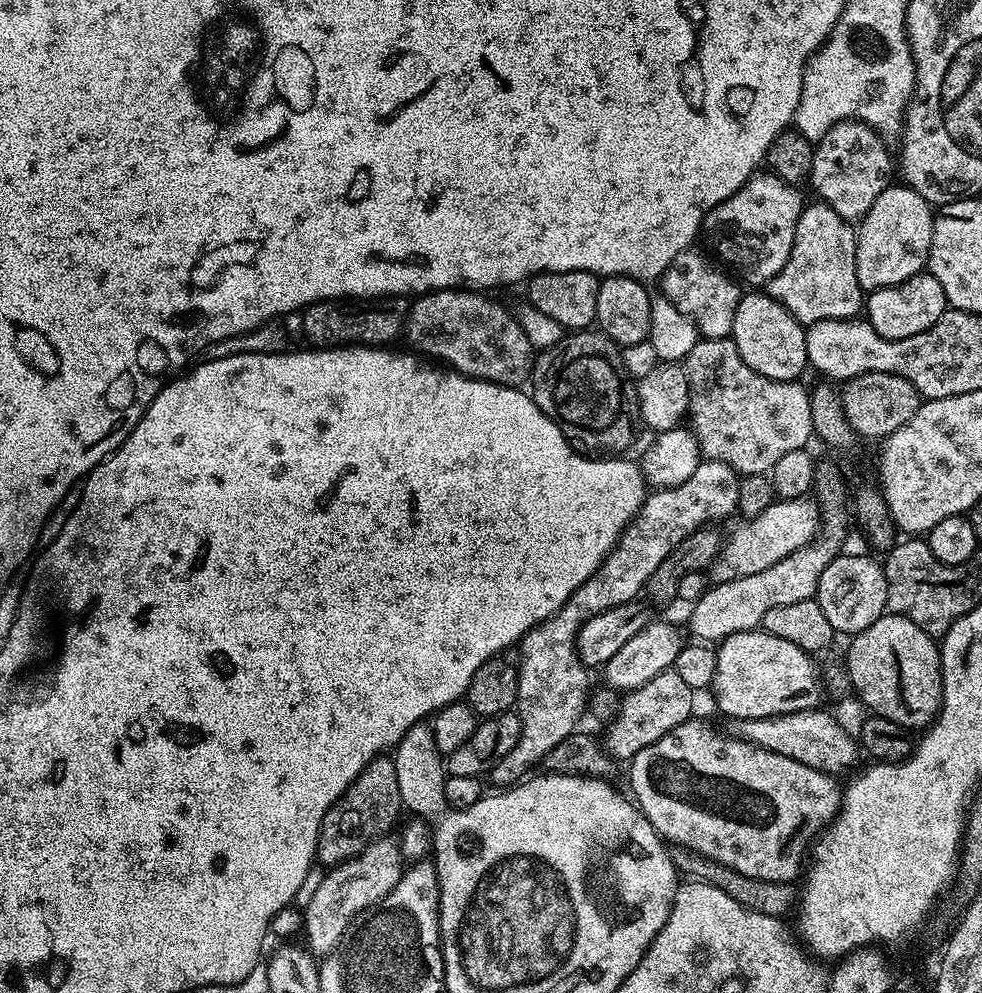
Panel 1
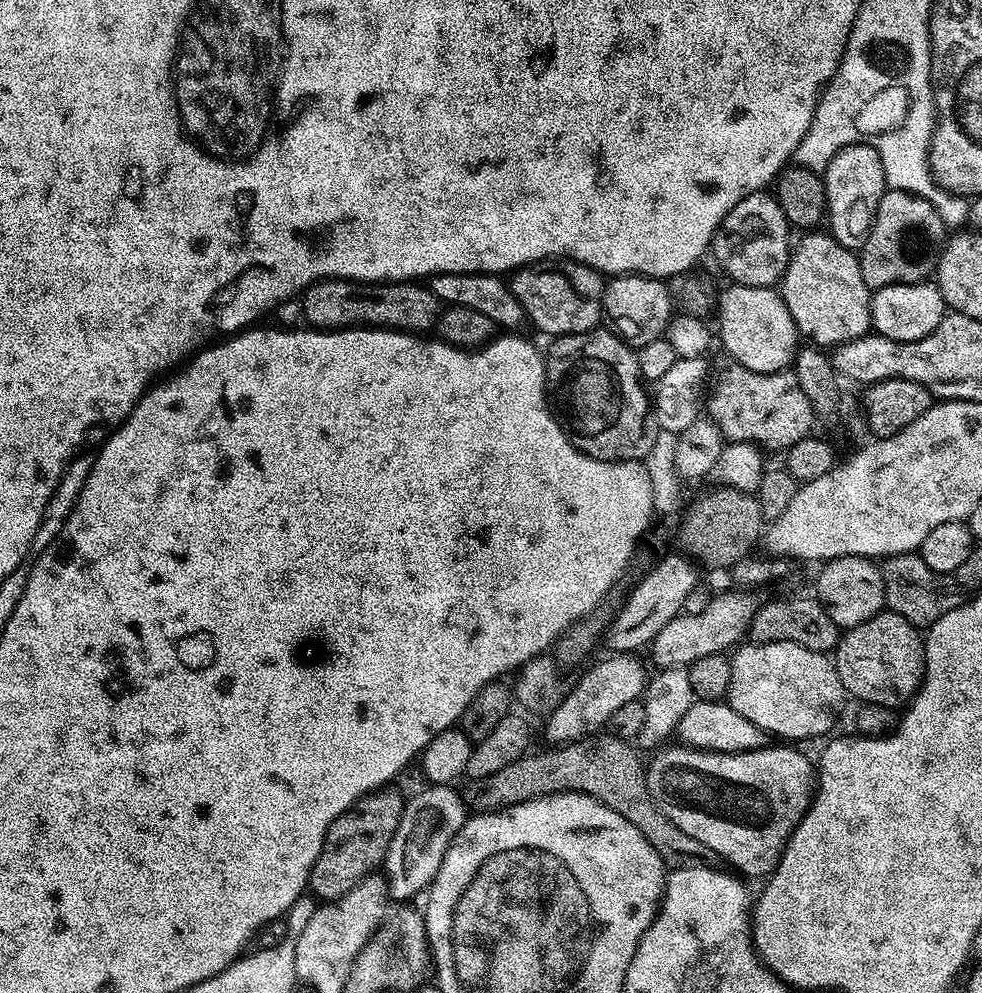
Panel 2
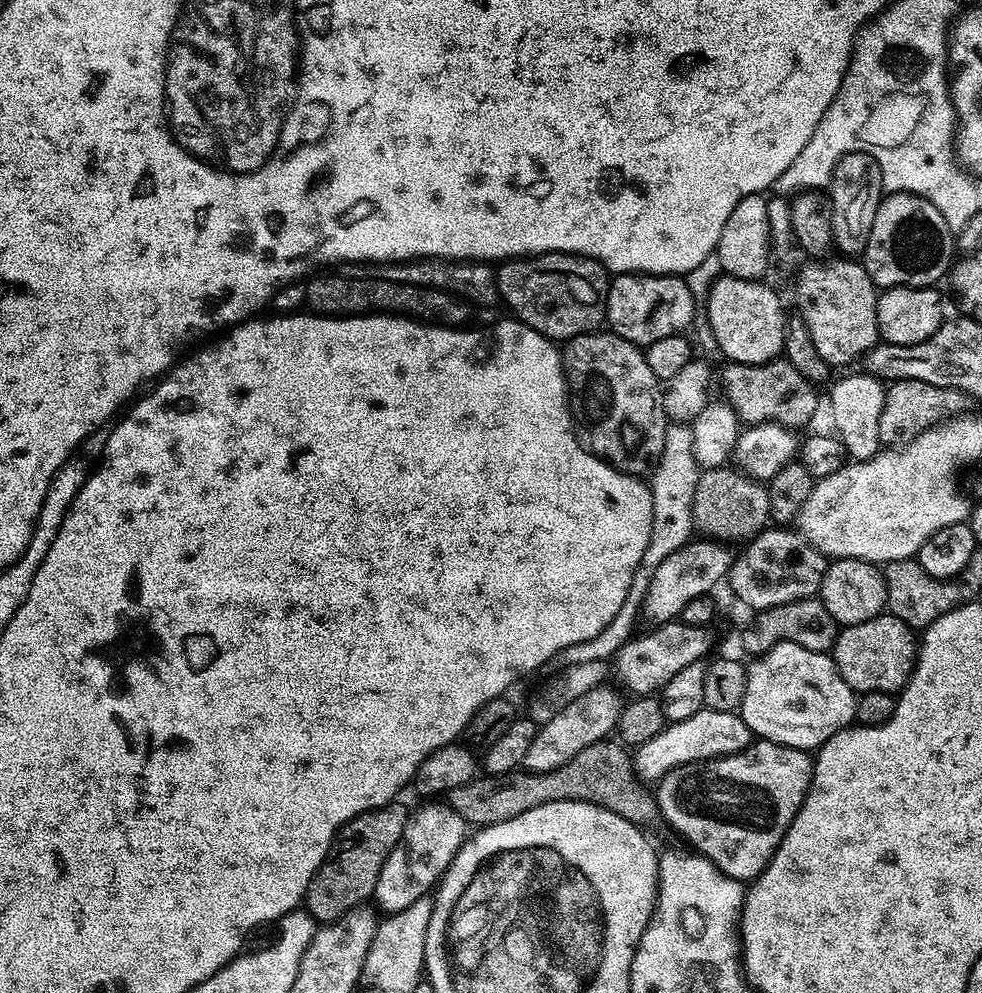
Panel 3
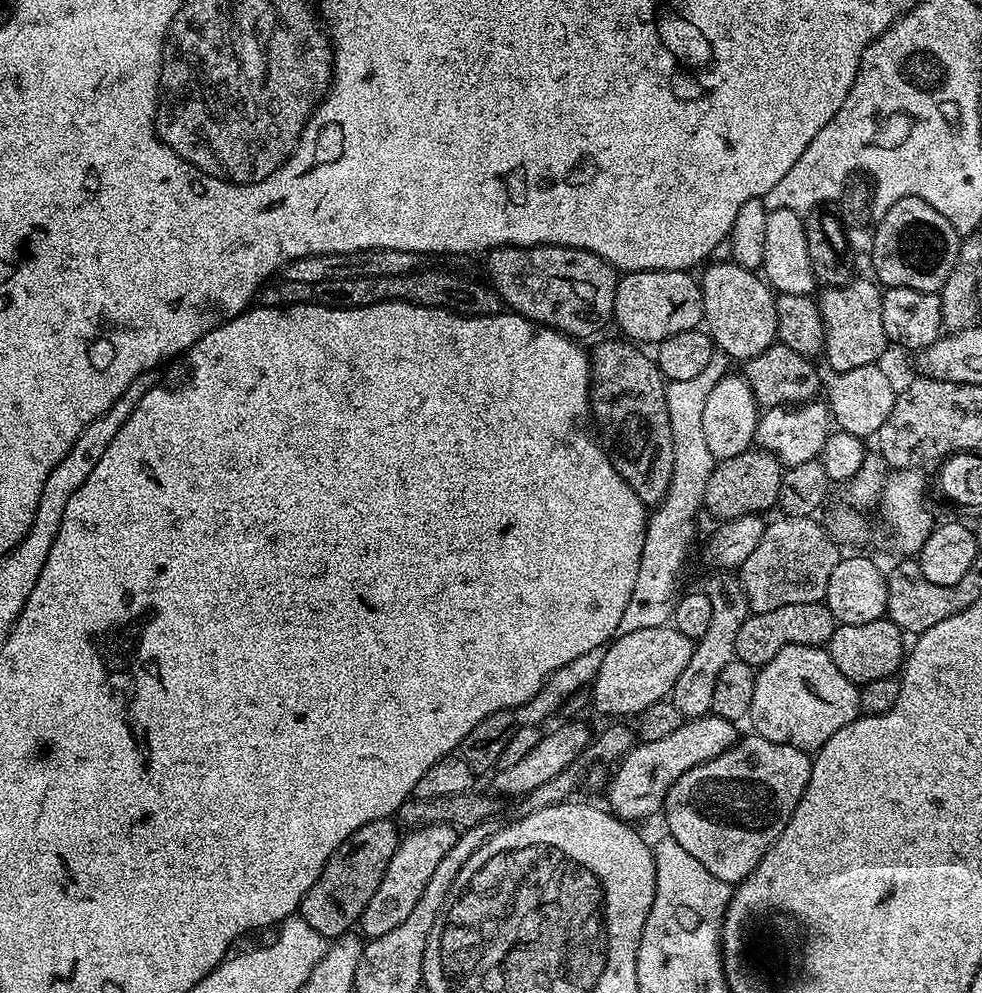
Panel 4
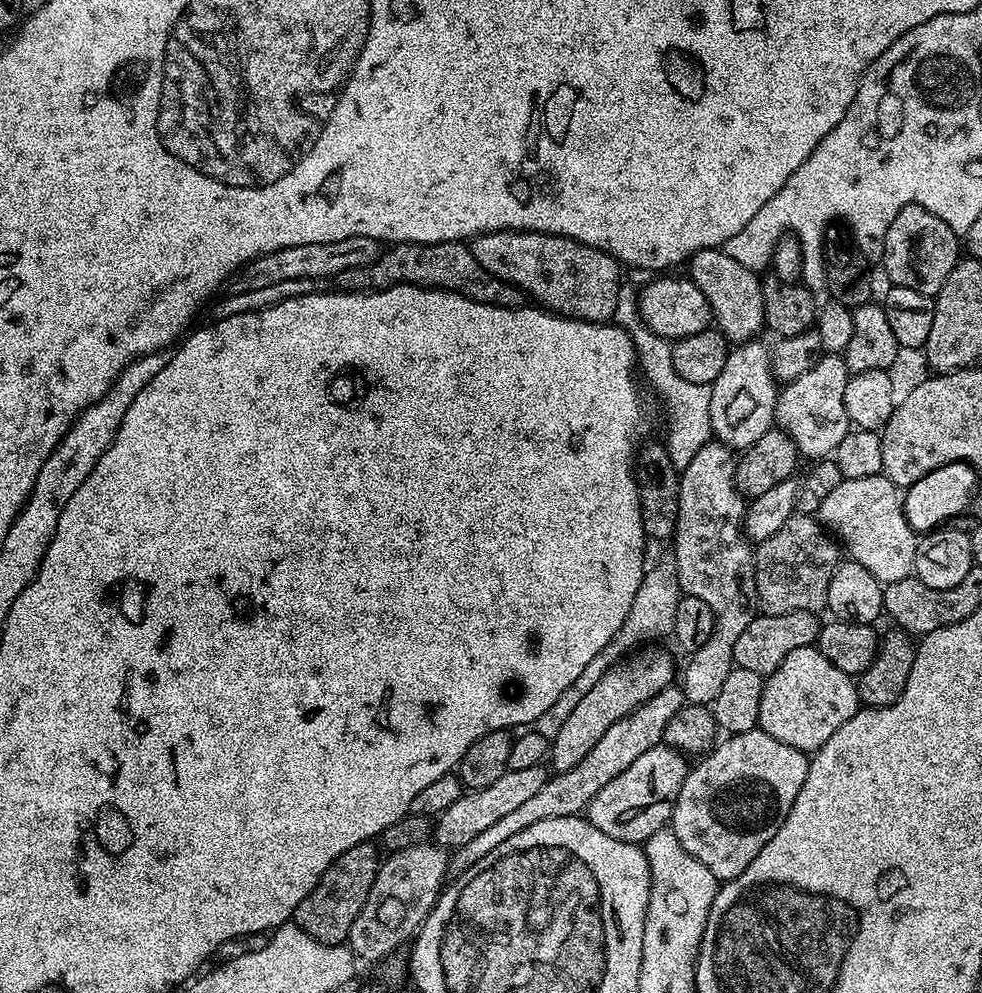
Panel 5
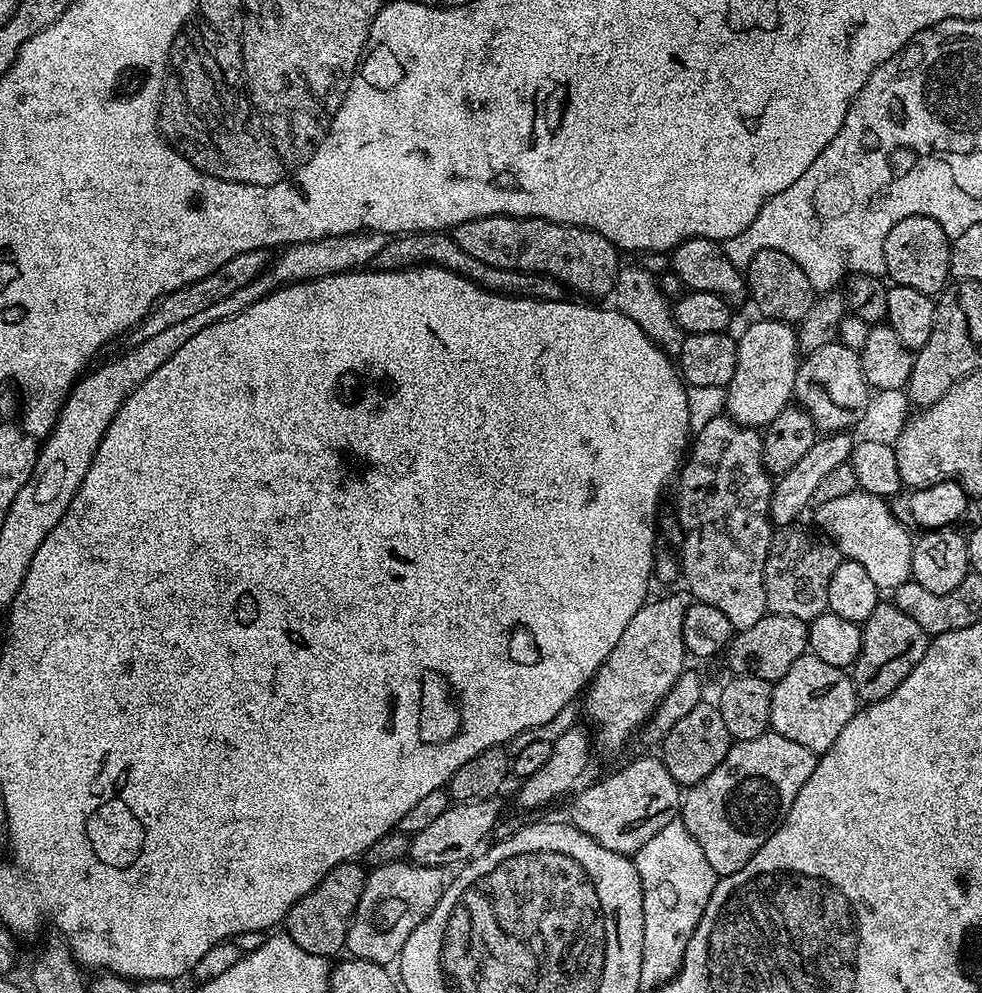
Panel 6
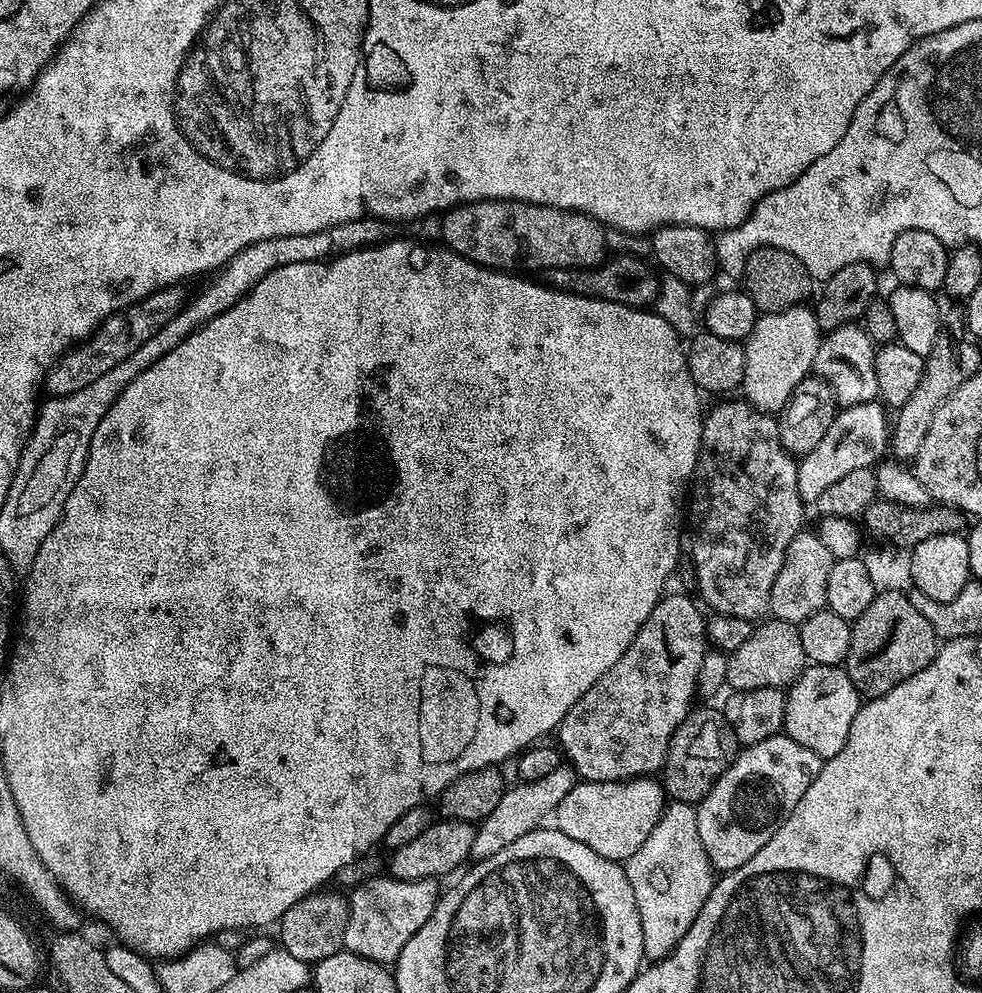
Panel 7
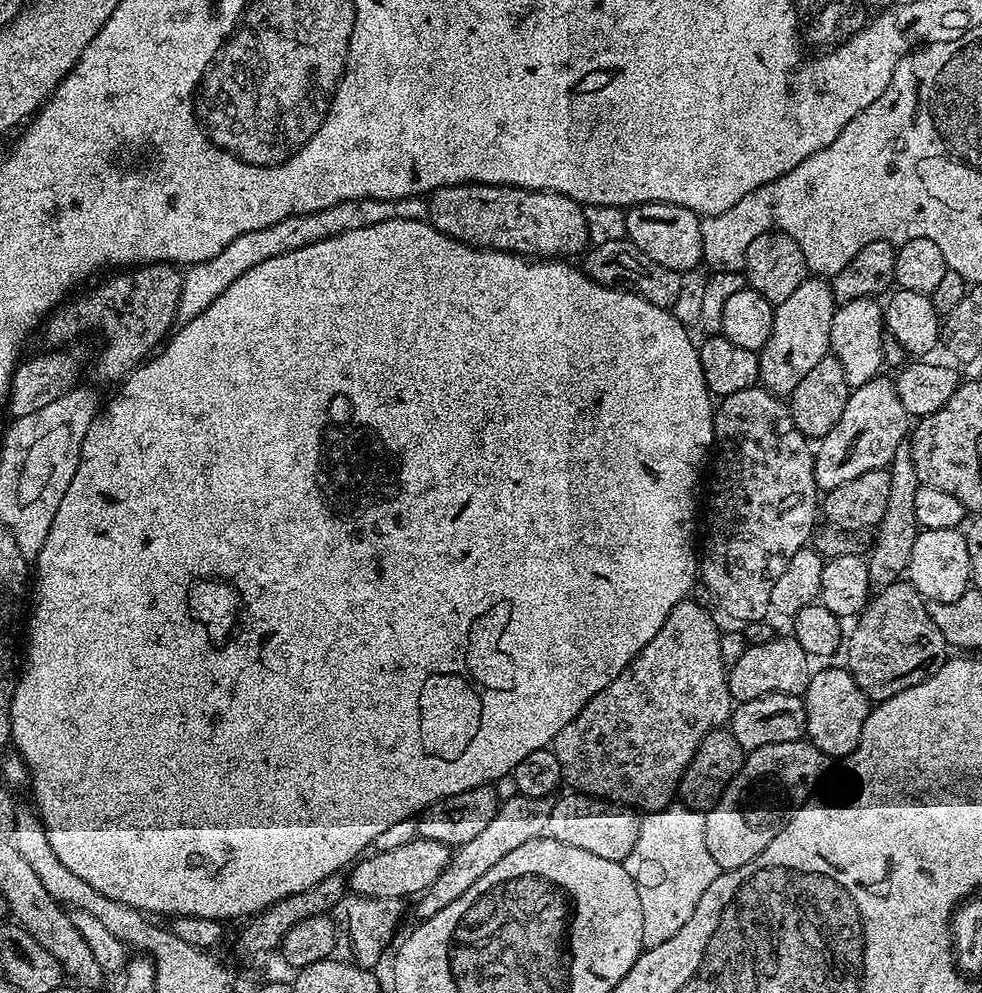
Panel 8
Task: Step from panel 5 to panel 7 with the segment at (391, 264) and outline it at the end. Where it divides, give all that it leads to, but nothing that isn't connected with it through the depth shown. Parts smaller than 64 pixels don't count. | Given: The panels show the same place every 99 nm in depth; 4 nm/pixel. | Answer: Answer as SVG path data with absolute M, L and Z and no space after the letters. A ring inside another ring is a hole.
M609 255L601 264L595 264L592 268L549 268L543 273L542 280L549 288L570 294L618 302L631 308L644 308L655 305L661 284L661 277L656 276L657 269L649 264L636 256Z

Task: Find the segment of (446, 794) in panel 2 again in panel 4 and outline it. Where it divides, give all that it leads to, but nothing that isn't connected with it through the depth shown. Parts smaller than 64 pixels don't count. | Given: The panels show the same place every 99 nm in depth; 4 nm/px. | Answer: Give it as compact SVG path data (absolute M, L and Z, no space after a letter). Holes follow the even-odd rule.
M435 824L411 829L401 839L398 850L394 850L394 858L390 858L386 866L386 874L378 890L374 890L374 898L370 898L366 910L360 916L358 928L368 940L390 934L396 926L410 918L411 910L423 898L423 892L435 881L432 879L435 878L436 871L439 868L441 871L446 854L454 846L457 835L457 829L452 825Z

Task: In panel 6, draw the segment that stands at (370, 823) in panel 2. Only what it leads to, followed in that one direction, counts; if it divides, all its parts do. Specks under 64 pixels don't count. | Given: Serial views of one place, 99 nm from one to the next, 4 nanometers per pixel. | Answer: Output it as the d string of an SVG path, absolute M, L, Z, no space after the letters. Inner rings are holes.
M360 862L334 866L334 870L330 870L326 878L322 878L322 882L318 882L318 886L310 890L310 894L290 906L282 922L283 931L291 940L298 942L298 946L302 946L306 954L332 958L339 948L341 951L347 945L352 915L358 906L358 898L362 898L365 875L365 865Z

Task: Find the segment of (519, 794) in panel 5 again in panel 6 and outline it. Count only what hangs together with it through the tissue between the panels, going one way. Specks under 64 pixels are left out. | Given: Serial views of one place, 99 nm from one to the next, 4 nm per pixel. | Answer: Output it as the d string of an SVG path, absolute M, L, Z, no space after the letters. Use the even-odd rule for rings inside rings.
M493 798L491 800L471 800L468 804L453 803L435 822L430 822L426 830L415 833L411 837L408 846L411 863L443 869L444 864L460 866L471 860L477 849L485 843L483 840L491 834L492 827L499 822L500 802L499 799Z

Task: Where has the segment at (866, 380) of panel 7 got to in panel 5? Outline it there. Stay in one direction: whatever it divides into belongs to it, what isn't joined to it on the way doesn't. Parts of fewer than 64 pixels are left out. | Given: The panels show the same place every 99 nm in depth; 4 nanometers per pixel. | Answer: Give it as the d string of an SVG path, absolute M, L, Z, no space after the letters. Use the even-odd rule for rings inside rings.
M821 355L820 360L810 370L806 370L798 378L787 381L779 389L776 397L776 418L775 427L780 428L794 442L797 453L801 457L809 456L809 461L815 462L821 458L828 458L835 453L838 442L846 438L850 431L850 421L846 412L846 405L843 402L843 392L846 390L850 377L848 367L843 355Z

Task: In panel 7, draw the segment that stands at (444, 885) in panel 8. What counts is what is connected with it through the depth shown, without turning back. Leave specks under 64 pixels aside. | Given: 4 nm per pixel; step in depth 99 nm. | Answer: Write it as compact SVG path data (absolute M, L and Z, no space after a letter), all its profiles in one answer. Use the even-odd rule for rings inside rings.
M561 762L558 770L546 774L546 778L540 778L529 784L519 782L505 787L502 802L494 806L494 811L485 820L479 821L476 837L472 843L472 856L477 861L485 860L487 856L498 854L498 850L510 846L510 842L522 838L522 834L530 834L535 828L541 827L547 821L544 819L547 816L549 819L555 813L558 802L562 802L562 798L570 794L570 790L577 782L578 777L572 767Z

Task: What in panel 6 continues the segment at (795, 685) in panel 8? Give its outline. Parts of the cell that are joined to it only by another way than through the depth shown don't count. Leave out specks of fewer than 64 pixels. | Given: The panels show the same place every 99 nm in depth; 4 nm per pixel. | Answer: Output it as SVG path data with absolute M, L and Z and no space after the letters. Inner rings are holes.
M765 614L761 620L754 622L754 626L733 635L726 648L726 655L732 676L753 676L775 682L808 651L808 624L805 621L796 617Z

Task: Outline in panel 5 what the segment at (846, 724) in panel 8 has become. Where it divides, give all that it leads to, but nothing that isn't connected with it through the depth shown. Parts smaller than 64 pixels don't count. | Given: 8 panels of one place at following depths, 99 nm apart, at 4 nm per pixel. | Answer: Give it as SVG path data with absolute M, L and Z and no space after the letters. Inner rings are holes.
M819 647L790 650L786 658L766 677L762 690L762 706L758 710L759 728L770 738L786 742L799 752L811 754L821 748L850 717L859 712L862 705L856 693L856 680L848 676L830 658L821 654Z

